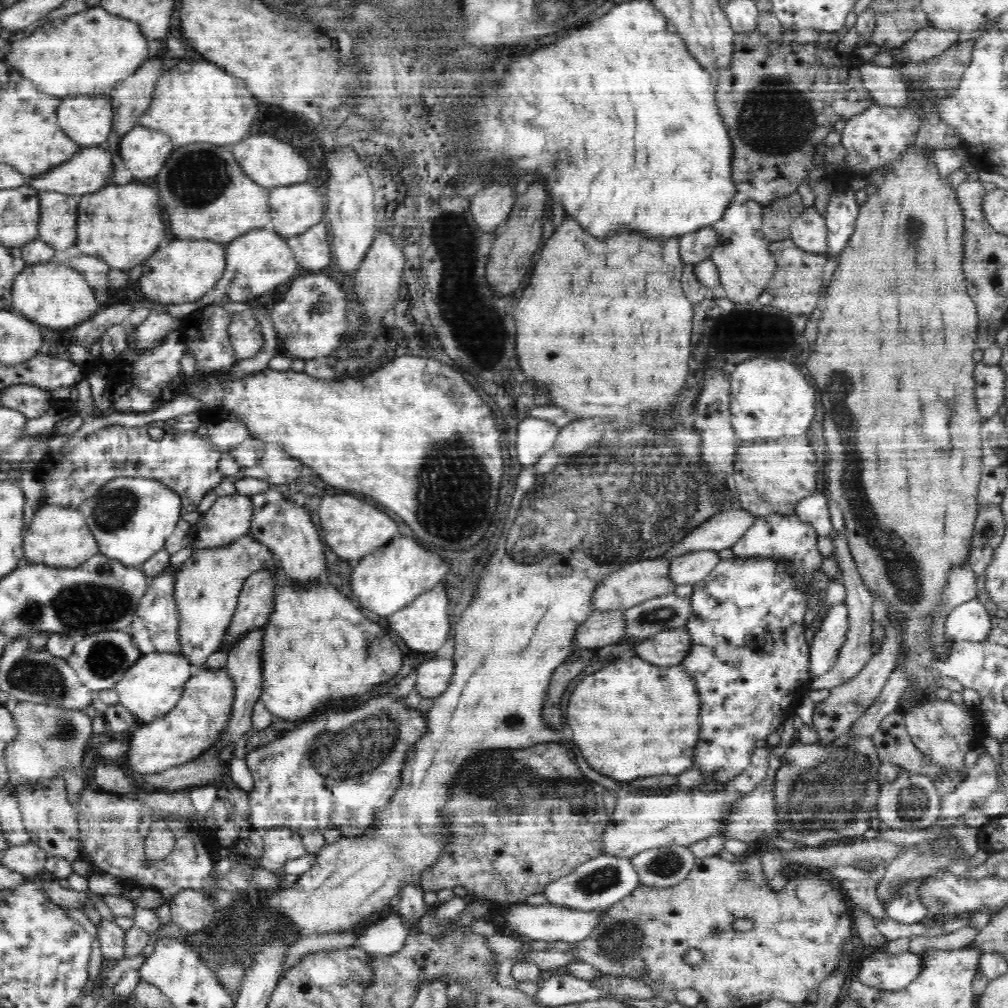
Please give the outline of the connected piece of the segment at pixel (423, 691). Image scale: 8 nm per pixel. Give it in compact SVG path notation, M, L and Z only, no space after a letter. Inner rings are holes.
M434 658L417 668L416 690L424 698L436 698L447 688L453 674L453 659Z

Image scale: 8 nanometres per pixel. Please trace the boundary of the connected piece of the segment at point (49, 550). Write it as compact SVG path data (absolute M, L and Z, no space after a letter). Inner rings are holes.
M43 504L25 530L24 557L28 563L44 563L51 567L77 567L99 553L96 539L78 509Z

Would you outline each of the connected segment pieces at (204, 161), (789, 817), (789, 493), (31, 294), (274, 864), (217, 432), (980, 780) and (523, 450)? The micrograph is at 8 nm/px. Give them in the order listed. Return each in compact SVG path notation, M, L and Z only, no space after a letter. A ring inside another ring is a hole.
M204 142L175 147L158 176L157 191L175 238L208 240L227 246L242 234L271 228L269 189L261 188L245 176L230 148ZM174 188L182 192L174 194Z
M848 730L840 737L826 747L820 741L804 745L798 740L786 750L780 768L774 772L773 794L780 818L778 836L796 843L800 848L818 847L826 840L860 837L868 830L868 812L876 806L880 792L878 769L882 762L870 736L854 739Z
M793 438L774 442L756 442L736 450L733 472L728 478L728 488L736 493L739 508L757 517L770 514L792 514L800 500L812 495L818 488L818 464L810 462L810 452Z
M52 260L50 263L25 267L12 282L12 306L14 313L48 328L70 328L88 321L98 313L98 302L86 279L69 265Z
M265 829L263 849L258 867L282 874L283 866L291 860L306 856L302 832L292 829Z
M221 418L209 423L208 438L220 450L238 447L243 441L251 437L248 425L230 418Z
M985 752L969 773L968 780L956 792L942 796L936 822L939 827L952 828L958 826L960 821L967 827L981 827L989 821L979 806L998 791L1000 781L996 764Z
M526 418L518 424L518 446L512 450L516 454L516 468L518 466L536 465L544 452L552 449L556 444L556 436L560 432L560 427L552 424L548 420L540 418Z

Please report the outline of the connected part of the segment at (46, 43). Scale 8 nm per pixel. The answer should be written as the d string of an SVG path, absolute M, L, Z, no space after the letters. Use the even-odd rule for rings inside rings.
M88 7L83 12L70 16L70 17L62 17L61 19L56 19L51 23L45 24L42 27L35 26L30 31L30 36L23 37L19 40L12 40L10 42L10 52L8 52L8 56L6 56L6 62L8 62L8 66L10 68L14 68L16 72L20 72L24 78L27 78L29 82L32 82L34 86L40 92L44 94L49 94L49 96L55 97L56 99L61 100L66 97L88 97L89 95L96 96L98 94L107 94L110 93L121 81L124 81L124 78L129 78L135 71L139 68L140 65L149 58L149 48L148 48L148 38L146 38L141 32L140 27L136 26L136 23L132 23L131 21L126 21L126 19L120 19L114 17L114 15L110 15L104 11L104 8L99 7Z

